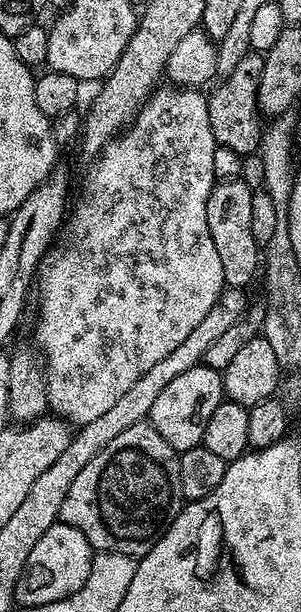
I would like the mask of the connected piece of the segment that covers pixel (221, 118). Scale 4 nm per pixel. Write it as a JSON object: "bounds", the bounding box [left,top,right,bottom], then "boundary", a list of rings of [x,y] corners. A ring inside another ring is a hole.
{"bounds":[207,53,264,156],"boundary":[[[260,53],[245,54],[243,60],[235,64],[230,74],[224,75],[220,79],[221,83],[218,81],[212,87],[213,95],[210,93],[207,98],[211,132],[218,146],[231,148],[231,152],[242,156],[258,153],[258,146],[261,142],[263,118],[257,108],[257,93],[259,92],[259,76],[263,76],[264,63],[264,57]]]}

